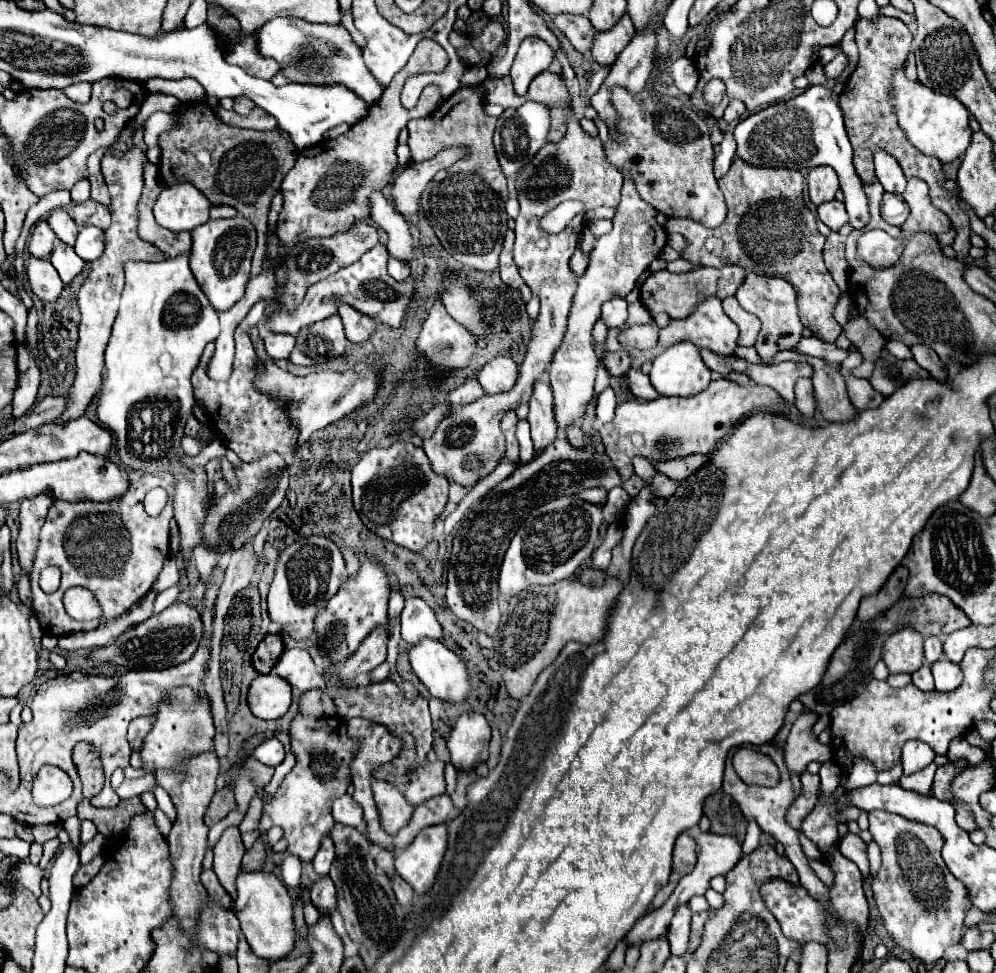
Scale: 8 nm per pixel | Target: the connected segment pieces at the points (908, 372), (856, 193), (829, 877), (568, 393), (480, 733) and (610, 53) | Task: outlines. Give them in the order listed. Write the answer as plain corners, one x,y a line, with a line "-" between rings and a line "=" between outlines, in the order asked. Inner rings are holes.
883,349
883,355
879,357
877,361
877,367
875,367
875,373
873,377
869,379
873,389
883,393
885,397
893,395
901,385
905,385
907,381
915,379
915,377
921,377
921,379
929,379
931,375
919,367
913,359
909,361
899,361
895,357
891,357
885,349
=
807,87
801,95
771,105
759,113
737,123
733,129
737,151
733,161
741,159
753,167
783,167
783,169
813,169
819,165
829,165
839,177
841,191
845,195
845,207
849,213
849,223
853,229
865,229
869,223
867,195
863,193
863,183
853,169
853,147
847,139
843,113
839,103
833,99
833,91
827,87
=
809,861
811,869
819,875
819,879
827,885
827,887
833,887
833,871
827,863
819,863
819,861
=
623,171
621,203
615,209
613,229
595,241
595,249
589,253
589,267
579,277
579,287
573,295
569,325
565,341
554,353
549,368
551,389
553,389
553,411
557,421
557,437
565,437
565,429
585,415
585,407
593,397
593,383
597,375
597,353
593,349
593,325
601,315
601,305
613,295
627,295
649,263
659,257
667,245
665,229
655,221
657,211
639,199
633,179
=
461,715
447,741
451,763
457,769
473,769
475,765
485,763
489,759
489,739
491,727
483,715
=
623,15
623,19
611,31
597,33
591,57
595,59
597,65
607,65
607,67
613,65
633,35
635,35
635,27
633,27
629,15

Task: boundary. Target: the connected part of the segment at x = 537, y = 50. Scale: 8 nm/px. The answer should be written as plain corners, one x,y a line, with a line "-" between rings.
527,37
513,61
511,77
517,95
525,95
529,83
553,61
553,49
539,37

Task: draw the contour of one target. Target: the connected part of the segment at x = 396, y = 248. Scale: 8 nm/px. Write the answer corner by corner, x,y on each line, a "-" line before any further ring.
375,191
369,195
369,219
375,221
389,237
387,251
391,257
409,263
415,255
415,243
409,231
409,223
395,211
395,207
385,199
383,193

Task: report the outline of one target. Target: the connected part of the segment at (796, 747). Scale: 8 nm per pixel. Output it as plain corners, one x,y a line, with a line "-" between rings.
805,709
793,723
785,745
785,763
789,771
803,773
811,761
825,763
833,757
833,747
821,745
813,735
813,725
817,723
817,719
819,719
817,713

